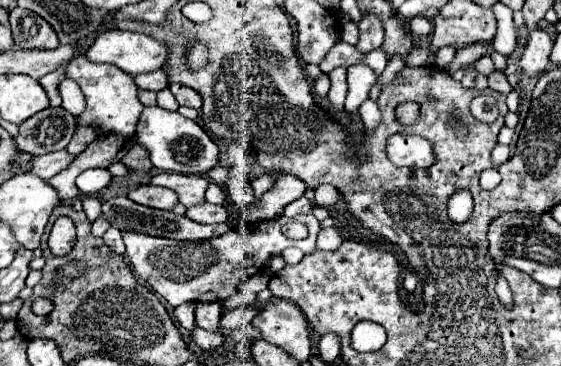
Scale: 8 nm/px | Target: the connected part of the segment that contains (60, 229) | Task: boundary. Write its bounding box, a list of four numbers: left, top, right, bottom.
[48,217,76,255]

